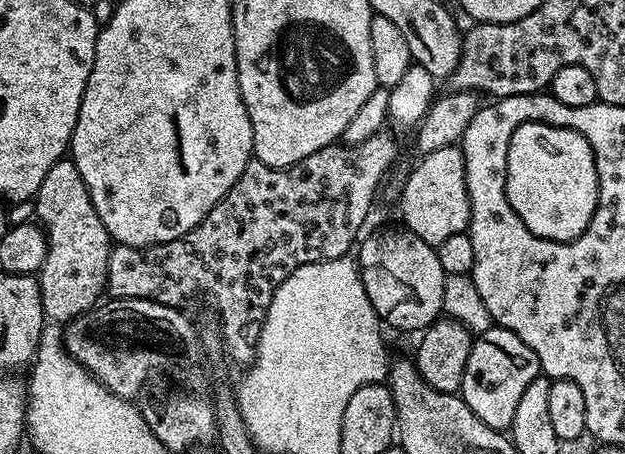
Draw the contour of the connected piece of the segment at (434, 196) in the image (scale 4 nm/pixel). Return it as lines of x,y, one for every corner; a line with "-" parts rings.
460,146
435,149
435,153
421,155
418,160
401,191
401,219
405,222
402,224
415,237
437,248
447,241
447,237
455,237
455,233
469,230
471,205
467,197
465,162

